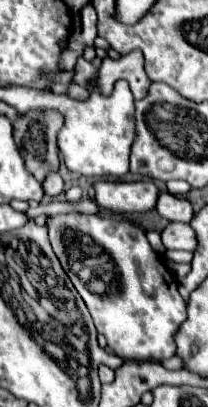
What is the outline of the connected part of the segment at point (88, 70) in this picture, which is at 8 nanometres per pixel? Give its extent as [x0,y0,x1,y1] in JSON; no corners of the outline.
[73,56,97,86]

